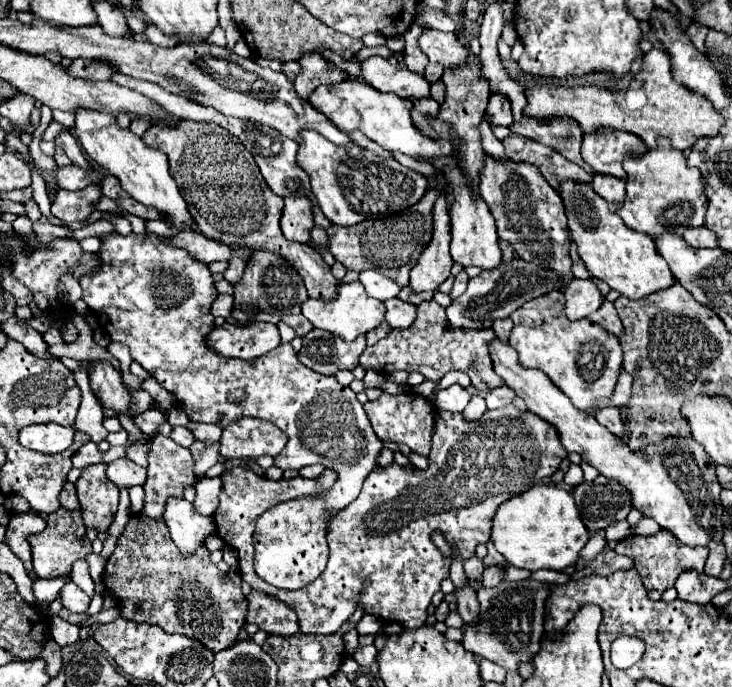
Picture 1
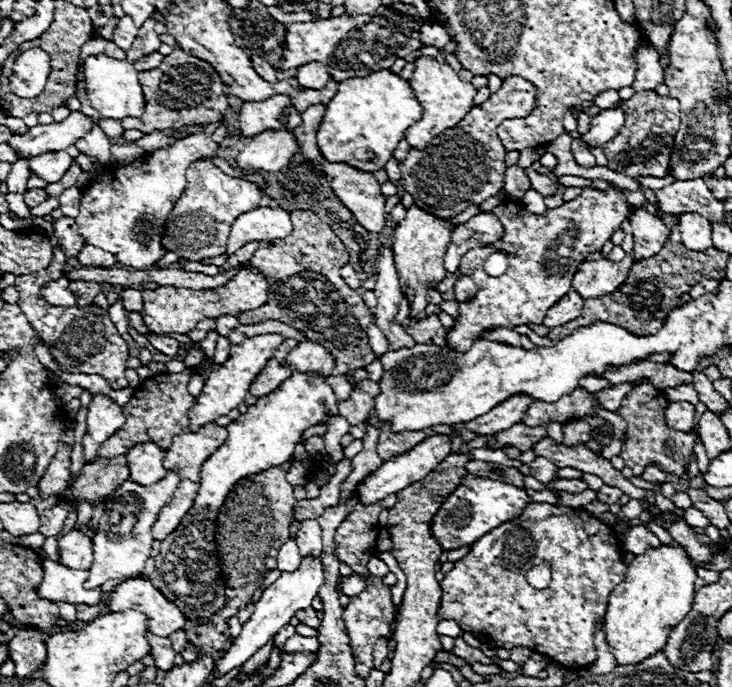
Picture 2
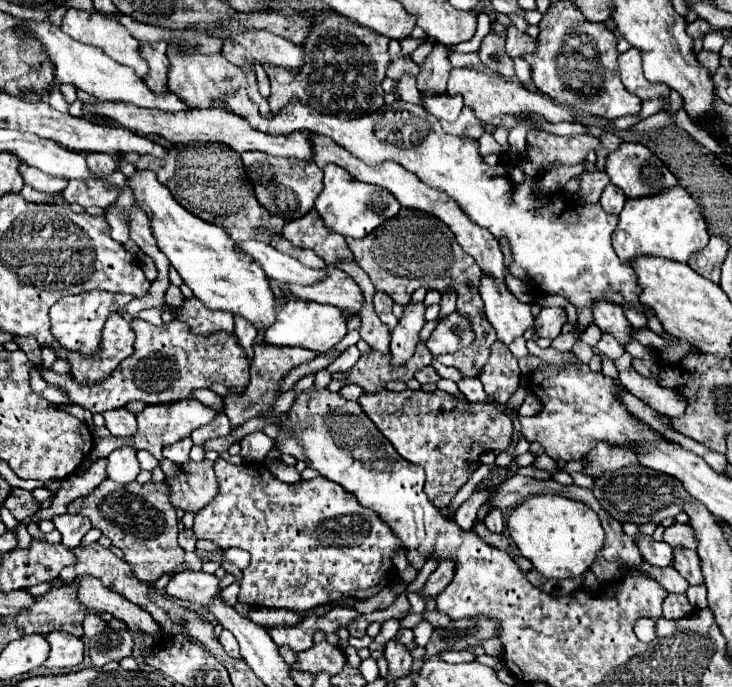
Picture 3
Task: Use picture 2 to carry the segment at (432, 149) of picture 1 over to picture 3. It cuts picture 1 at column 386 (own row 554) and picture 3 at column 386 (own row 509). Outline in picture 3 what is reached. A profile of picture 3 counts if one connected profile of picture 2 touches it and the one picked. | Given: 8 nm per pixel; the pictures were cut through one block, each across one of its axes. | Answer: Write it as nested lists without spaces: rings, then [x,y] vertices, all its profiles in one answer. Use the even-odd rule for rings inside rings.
[[[244,90],[226,96],[224,102],[234,114],[246,118],[254,128],[262,132],[290,134],[296,130],[310,130],[332,138],[336,144],[344,146],[366,164],[378,166],[386,160],[392,160],[404,166],[426,186],[438,188],[454,198],[462,212],[466,212],[468,218],[478,226],[490,230],[496,240],[508,240],[512,252],[510,274],[524,282],[532,292],[536,290],[538,294],[564,296],[578,310],[592,310],[596,306],[596,300],[610,300],[610,304],[636,308],[642,314],[650,310],[644,308],[644,304],[638,300],[640,286],[634,270],[628,264],[622,264],[612,248],[610,236],[618,224],[618,216],[606,214],[600,204],[572,206],[562,192],[536,194],[534,190],[542,176],[548,172],[548,166],[572,166],[584,162],[586,154],[600,146],[600,140],[594,136],[556,136],[548,132],[528,132],[526,160],[504,160],[496,166],[488,166],[478,154],[478,142],[444,134],[436,116],[400,98],[390,106],[380,108],[380,112],[358,120],[324,116],[298,100],[290,102],[288,108],[274,114],[272,120],[262,120],[256,104],[248,100]]]

